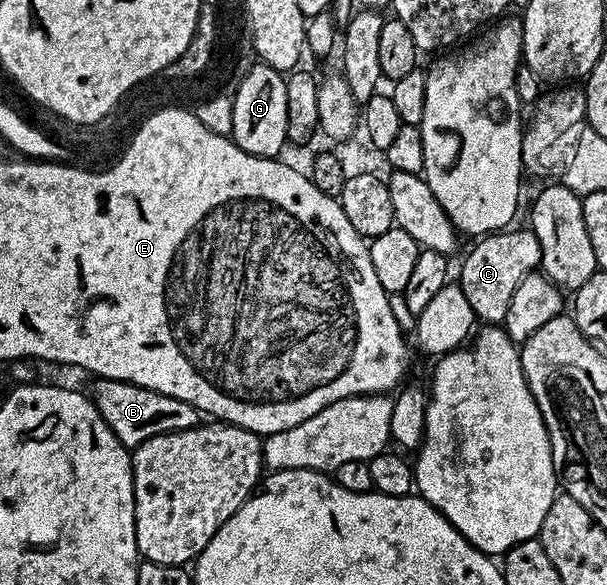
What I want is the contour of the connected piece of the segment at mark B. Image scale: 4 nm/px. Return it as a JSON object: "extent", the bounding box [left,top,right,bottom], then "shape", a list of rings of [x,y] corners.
{"extent":[92,378,200,449],"shape":[[[95,378],[93,382],[92,398],[96,409],[127,449],[139,447],[144,441],[157,435],[199,426],[200,412],[176,397],[150,391],[147,387],[137,387],[135,383],[126,383],[123,379]]]}

